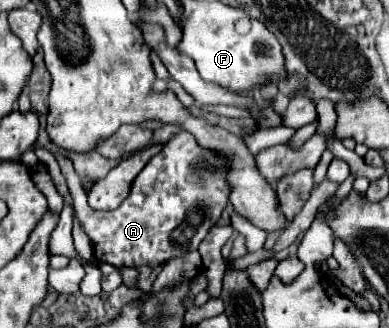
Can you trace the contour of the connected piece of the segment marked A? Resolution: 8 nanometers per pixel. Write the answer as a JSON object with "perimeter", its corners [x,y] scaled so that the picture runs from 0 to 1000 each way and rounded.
{"perimeter":[[[450,409],[352,530],[316,622],[285,646],[254,646],[224,622],[213,555],[188,518],[183,482],[162,470],[141,470],[141,482],[167,537],[177,591],[188,591],[193,659],[244,756],[244,793],[280,799],[301,817],[414,811],[440,787],[506,762],[589,628],[589,482],[568,463],[517,451],[491,409]]]}

